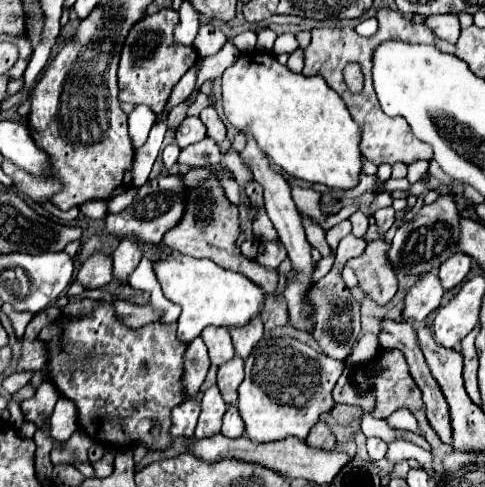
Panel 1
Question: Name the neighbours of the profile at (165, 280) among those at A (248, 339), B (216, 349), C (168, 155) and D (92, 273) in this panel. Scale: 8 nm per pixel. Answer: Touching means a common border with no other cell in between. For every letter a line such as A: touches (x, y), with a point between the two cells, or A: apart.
A: touches (245, 325)
B: touches (213, 325)
C: apart
D: apart

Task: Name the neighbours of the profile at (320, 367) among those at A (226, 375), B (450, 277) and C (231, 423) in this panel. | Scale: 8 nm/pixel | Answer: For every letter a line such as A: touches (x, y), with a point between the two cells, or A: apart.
A: touches (240, 382)
B: apart
C: touches (241, 419)

